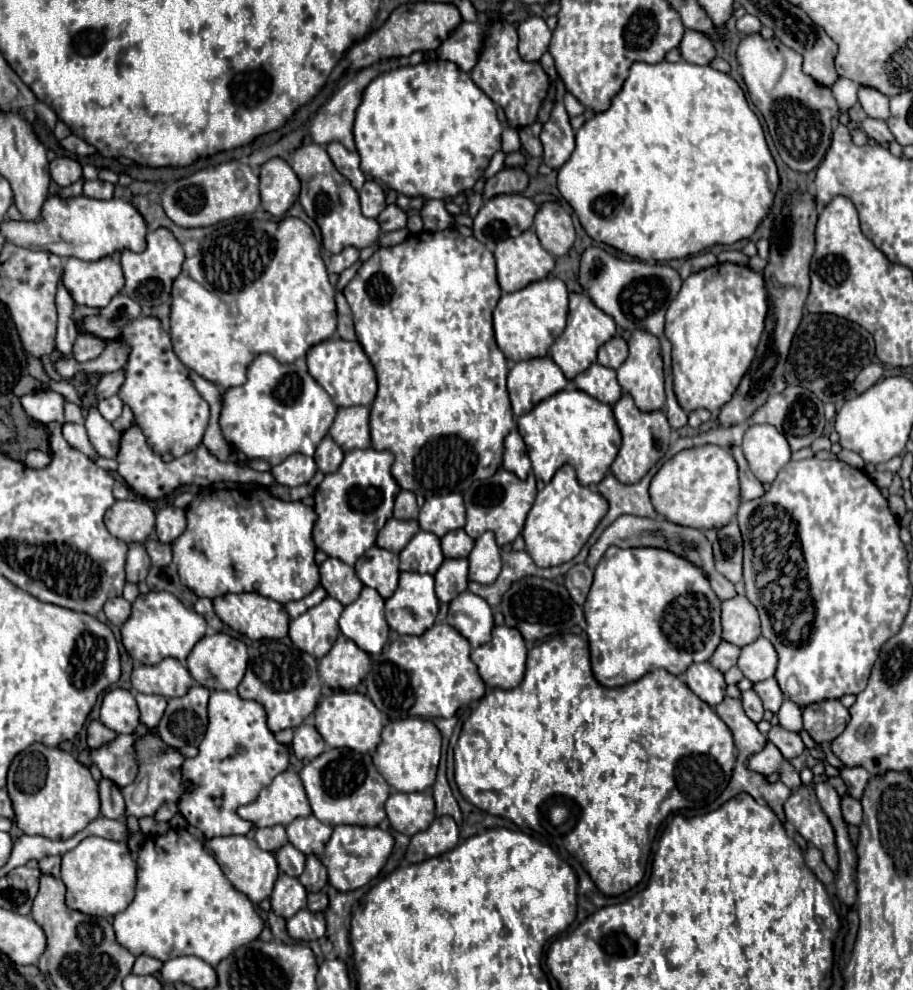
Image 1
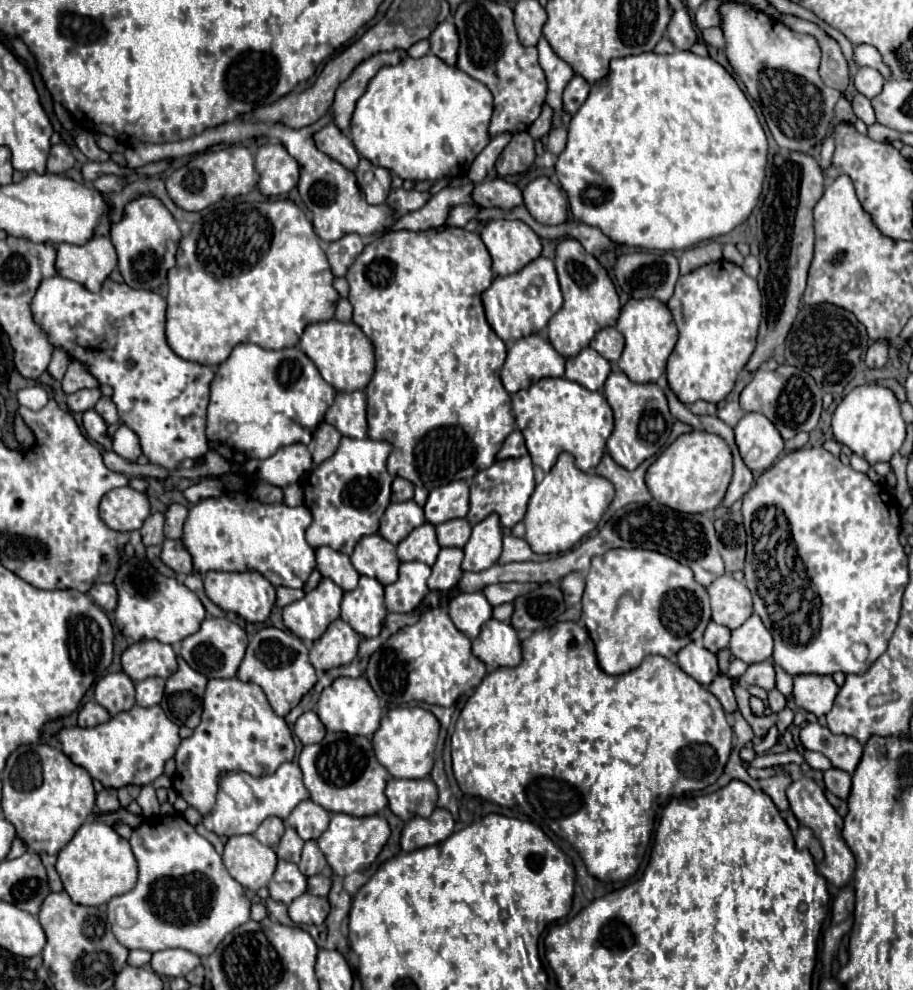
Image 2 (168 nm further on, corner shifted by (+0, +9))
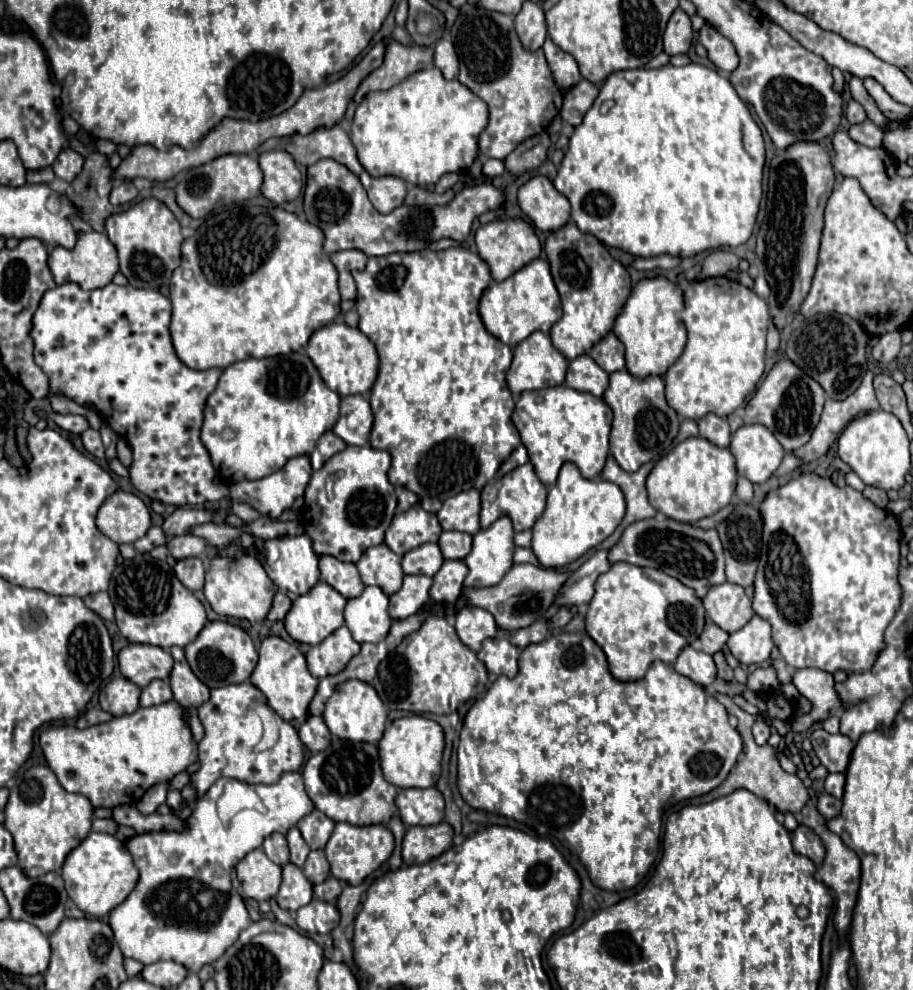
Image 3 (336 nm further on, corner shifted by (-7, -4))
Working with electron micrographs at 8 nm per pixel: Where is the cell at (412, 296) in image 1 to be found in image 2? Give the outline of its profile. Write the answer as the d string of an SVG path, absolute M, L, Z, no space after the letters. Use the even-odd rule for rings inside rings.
M442 225L428 231L394 231L386 233L380 239L374 239L368 243L362 251L362 255L356 257L352 267L346 273L346 281L350 285L348 301L354 307L354 323L364 331L364 335L372 341L374 353L376 353L376 371L366 387L368 395L368 437L374 441L388 441L392 443L392 453L388 457L388 473L404 477L412 481L416 487L426 487L428 491L442 487L444 483L460 481L460 479L472 479L476 471L482 471L484 467L490 467L504 443L504 439L514 429L514 415L512 415L512 399L508 391L504 389L500 381L500 367L506 359L506 345L504 341L492 331L492 327L486 321L484 305L482 305L482 293L492 285L492 257L480 239L478 233L470 233L460 227Z

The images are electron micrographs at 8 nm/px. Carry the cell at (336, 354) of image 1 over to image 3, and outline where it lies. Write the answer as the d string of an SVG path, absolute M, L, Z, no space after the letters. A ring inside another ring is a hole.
M335 320L331 324L325 324L323 328L317 328L311 334L311 340L307 344L307 354L313 360L313 364L317 366L325 384L339 396L369 394L369 390L377 378L379 358L377 358L375 346L359 328L347 326L343 320Z

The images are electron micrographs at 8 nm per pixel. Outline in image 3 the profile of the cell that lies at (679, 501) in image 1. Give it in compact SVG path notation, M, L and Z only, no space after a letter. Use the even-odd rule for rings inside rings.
M697 436L679 442L665 454L647 476L647 494L651 506L677 522L699 522L725 508L735 494L737 470L729 448L719 448Z

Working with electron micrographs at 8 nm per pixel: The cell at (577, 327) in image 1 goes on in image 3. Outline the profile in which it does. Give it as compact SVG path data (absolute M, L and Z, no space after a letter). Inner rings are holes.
M567 222L563 228L547 236L545 254L563 308L563 316L553 324L549 336L555 348L559 348L567 360L573 360L575 356L587 354L611 332L615 318L631 292L631 276L595 236L579 232L573 222Z

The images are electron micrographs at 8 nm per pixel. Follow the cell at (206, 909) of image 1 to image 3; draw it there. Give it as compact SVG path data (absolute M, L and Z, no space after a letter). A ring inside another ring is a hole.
M285 772L275 784L259 784L259 788L256 786L229 779L224 784L223 791L219 792L217 780L201 798L197 798L191 816L185 818L183 830L135 834L125 842L139 870L139 880L127 900L109 912L109 926L125 958L139 960L141 964L173 960L177 964L183 964L189 972L199 972L205 964L211 964L219 956L223 956L223 952L239 938L239 932L247 928L247 924L251 924L243 898L237 890L231 890L229 872L237 866L239 860L247 856L247 852L261 848L263 840L269 834L287 834L289 828L293 828L315 808L305 792L303 776L299 772ZM217 862L225 870L221 878L213 876L213 866Z

